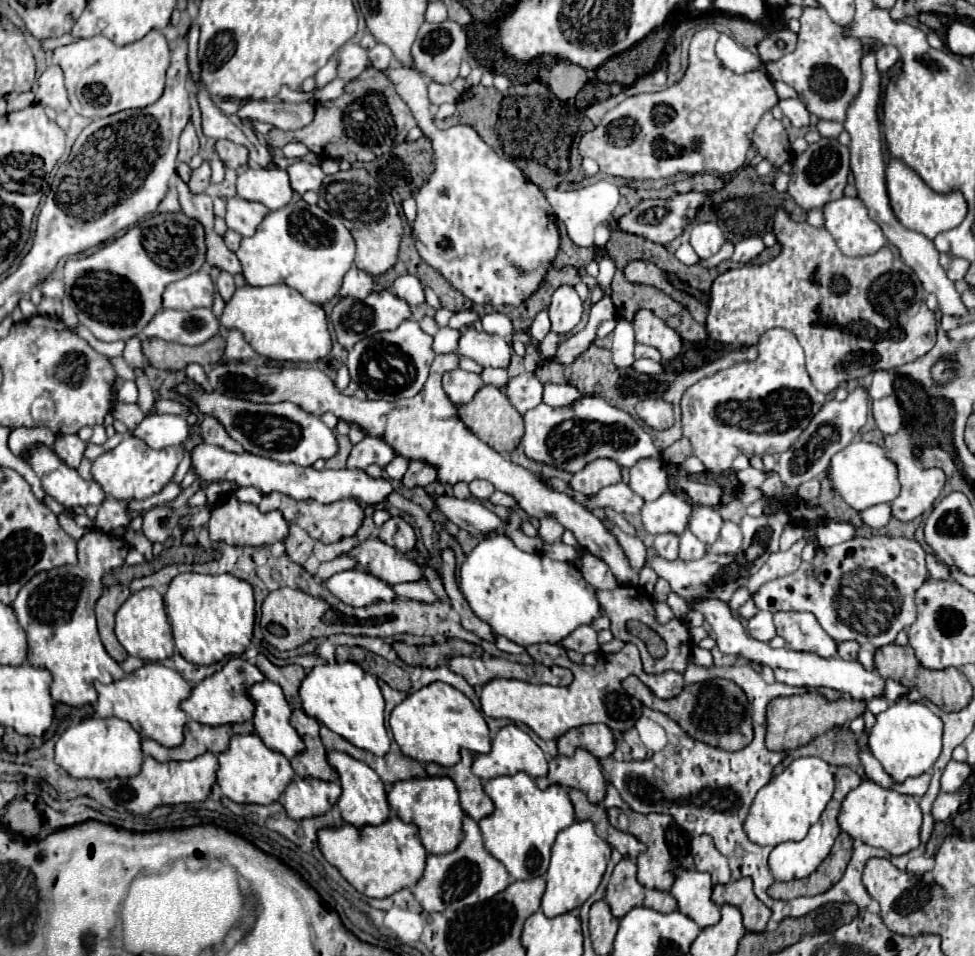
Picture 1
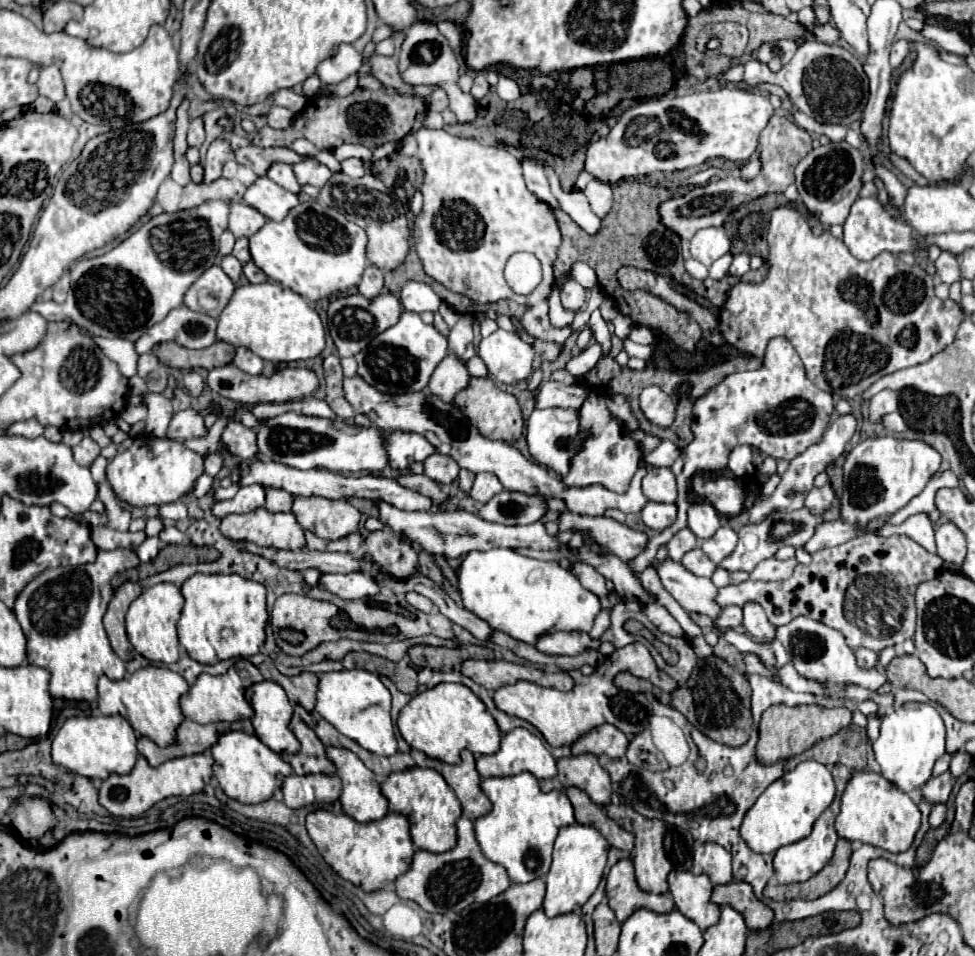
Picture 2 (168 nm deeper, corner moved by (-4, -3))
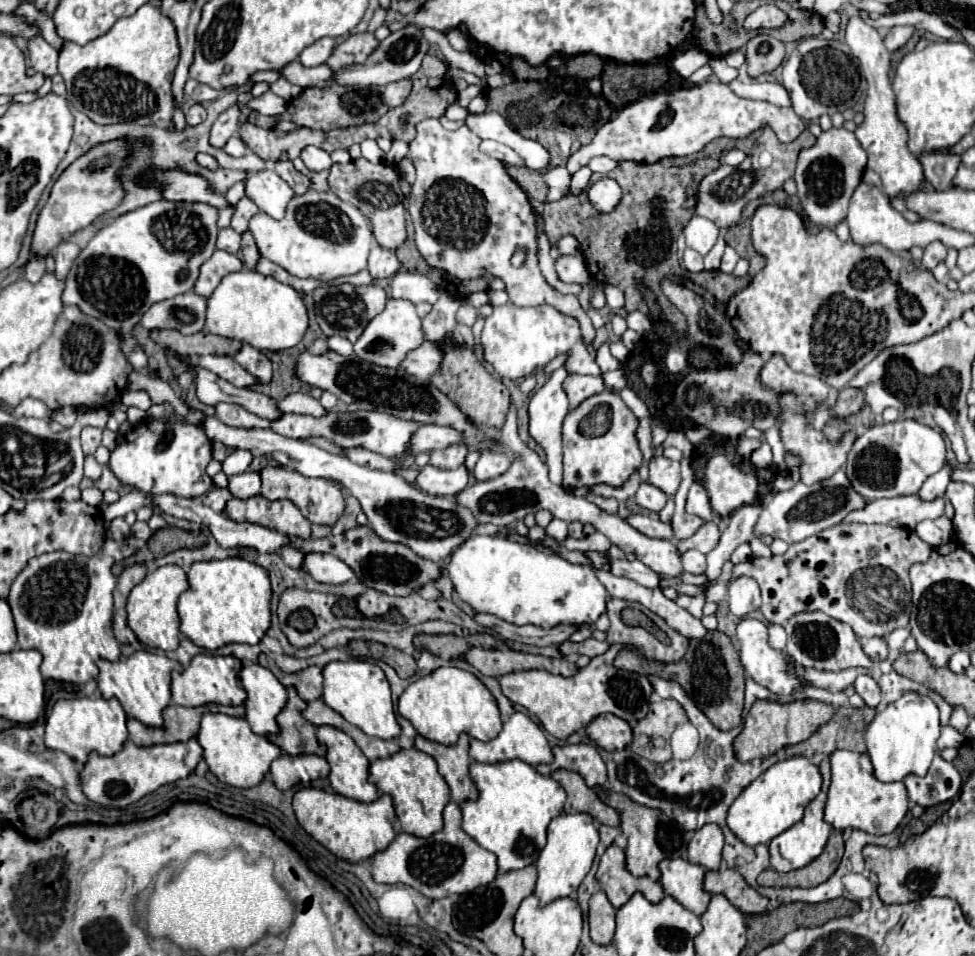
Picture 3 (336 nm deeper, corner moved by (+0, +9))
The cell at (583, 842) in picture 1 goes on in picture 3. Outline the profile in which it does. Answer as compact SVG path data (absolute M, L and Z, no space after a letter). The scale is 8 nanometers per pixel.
M559 814L551 820L547 830L547 846L541 850L535 864L539 872L535 896L539 898L539 902L543 902L543 906L557 898L571 896L579 888L579 884L593 866L597 844L599 832L593 826L593 818L589 814Z

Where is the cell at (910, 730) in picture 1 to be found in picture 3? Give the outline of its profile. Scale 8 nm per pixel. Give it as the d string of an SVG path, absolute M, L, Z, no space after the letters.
M905 692L899 700L879 710L865 732L867 754L873 762L875 776L881 782L897 782L903 780L907 774L927 774L929 764L937 752L939 732L939 708L935 706L935 702L929 696Z

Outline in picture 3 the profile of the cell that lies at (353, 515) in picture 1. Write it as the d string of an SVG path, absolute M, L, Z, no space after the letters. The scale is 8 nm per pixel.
M267 466L259 474L261 474L261 480L263 480L261 496L265 496L267 500L291 500L301 510L301 514L313 524L333 526L341 518L341 514L347 506L341 488L333 480L307 478L307 476L303 476L295 470L287 470L287 468L281 468L281 466L277 466L277 468Z

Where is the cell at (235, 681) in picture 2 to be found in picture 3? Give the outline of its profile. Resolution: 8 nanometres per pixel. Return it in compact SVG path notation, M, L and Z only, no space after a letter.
M199 654L191 660L191 664L183 672L173 672L171 680L171 696L173 702L179 706L203 706L203 704L223 704L223 706L237 706L243 704L247 692L239 684L239 672L243 664L239 658L233 656L205 656Z

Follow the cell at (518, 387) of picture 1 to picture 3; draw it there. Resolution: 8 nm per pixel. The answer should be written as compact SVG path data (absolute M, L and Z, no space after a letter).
M569 374L563 382L563 390L569 396L571 408L577 408L585 398L599 394L605 390L601 376L581 376L581 374Z

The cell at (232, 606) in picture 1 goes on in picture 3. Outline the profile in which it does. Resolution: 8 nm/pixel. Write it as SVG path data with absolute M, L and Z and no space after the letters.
M243 558L195 562L187 572L189 590L179 596L181 632L205 650L225 644L257 644L271 626L271 586L265 568Z

